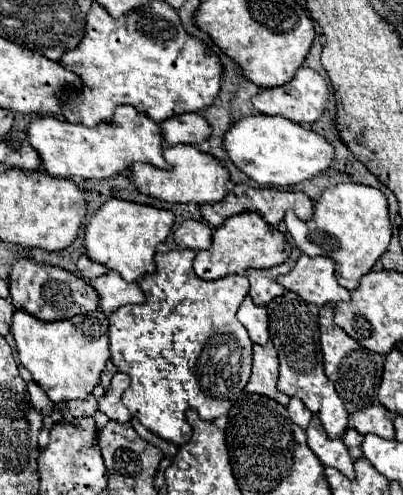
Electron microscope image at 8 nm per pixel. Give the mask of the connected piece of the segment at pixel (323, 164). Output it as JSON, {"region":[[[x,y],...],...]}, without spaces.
{"region":[[[250,115],[234,121],[224,135],[222,149],[230,161],[256,183],[276,187],[298,185],[306,179],[312,179],[328,169],[334,159],[334,149],[322,135],[284,117],[270,115]]]}

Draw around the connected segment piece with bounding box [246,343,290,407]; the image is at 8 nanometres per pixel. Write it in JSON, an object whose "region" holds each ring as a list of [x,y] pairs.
{"region":[[[272,343],[264,347],[254,345],[254,365],[252,365],[252,375],[246,385],[246,391],[266,395],[286,407],[290,397],[280,393],[276,389],[276,383],[278,383],[278,353],[274,345]]]}

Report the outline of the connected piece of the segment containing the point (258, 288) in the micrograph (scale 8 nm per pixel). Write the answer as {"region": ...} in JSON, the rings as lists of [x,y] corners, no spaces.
{"region":[[[284,263],[272,269],[248,269],[246,277],[250,281],[250,297],[256,305],[268,305],[272,299],[284,295],[284,287],[278,285],[274,279],[282,273],[288,273],[290,265]]]}

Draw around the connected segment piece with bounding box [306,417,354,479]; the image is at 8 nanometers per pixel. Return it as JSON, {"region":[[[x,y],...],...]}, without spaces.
{"region":[[[312,417],[306,435],[308,435],[308,447],[316,453],[316,457],[324,467],[334,467],[340,473],[344,473],[348,479],[354,477],[354,465],[346,445],[342,443],[342,439],[330,439],[324,433],[318,417]]]}

